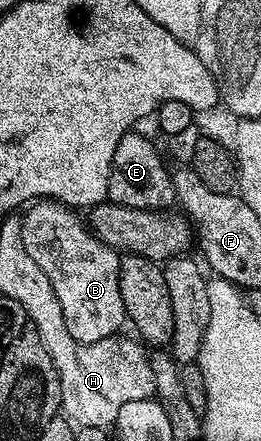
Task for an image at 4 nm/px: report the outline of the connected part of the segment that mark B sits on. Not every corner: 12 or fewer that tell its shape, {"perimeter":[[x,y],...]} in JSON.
{"perimeter":[[68,205],[23,213],[26,254],[76,340],[126,324],[120,256]]}

